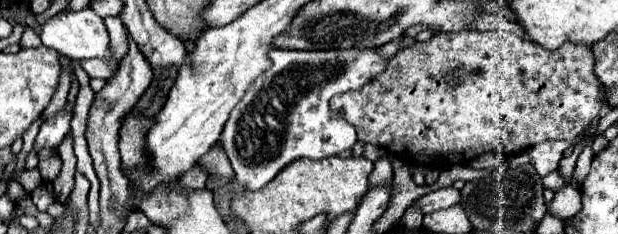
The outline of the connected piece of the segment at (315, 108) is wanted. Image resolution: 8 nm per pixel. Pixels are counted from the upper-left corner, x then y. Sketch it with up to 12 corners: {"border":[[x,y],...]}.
{"border":[[378,48],[270,50],[220,142],[246,190],[356,144]]}

